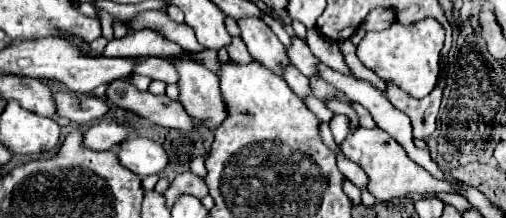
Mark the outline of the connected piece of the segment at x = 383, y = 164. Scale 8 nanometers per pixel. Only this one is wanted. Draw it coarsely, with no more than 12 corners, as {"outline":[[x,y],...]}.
{"outline":[[381,128],[339,146],[377,200],[455,192]]}

